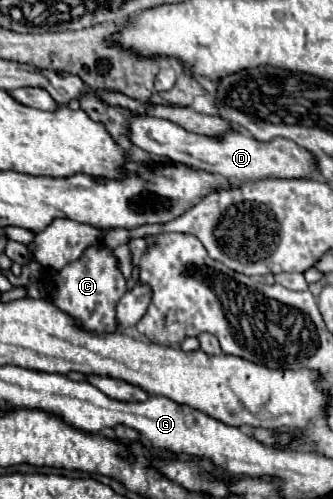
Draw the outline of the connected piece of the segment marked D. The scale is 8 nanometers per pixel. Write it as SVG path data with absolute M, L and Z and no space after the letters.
M132 116L126 128L126 136L134 146L150 154L164 156L164 158L170 158L172 162L180 162L198 170L216 172L236 182L258 180L264 176L310 178L312 172L316 170L312 154L286 138L276 138L272 142L258 142L252 136L228 132L224 138L216 140L216 138L192 134L170 120L160 120L152 116Z

